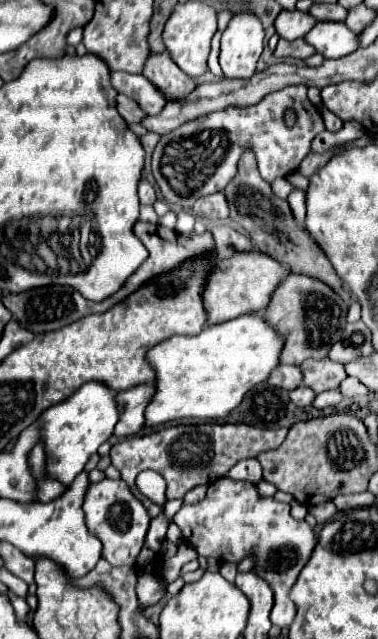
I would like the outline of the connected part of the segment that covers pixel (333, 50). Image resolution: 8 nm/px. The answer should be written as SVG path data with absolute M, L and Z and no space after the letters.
M317 22L305 34L305 42L325 58L339 58L357 50L357 34L343 22Z

